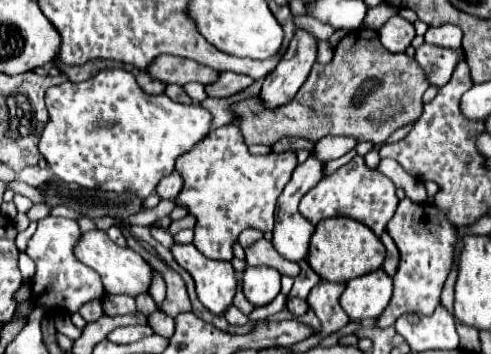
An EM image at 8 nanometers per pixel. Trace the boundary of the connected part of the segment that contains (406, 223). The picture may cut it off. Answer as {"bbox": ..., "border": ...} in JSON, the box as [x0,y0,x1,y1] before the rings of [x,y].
{"bbox":[377,199,455,327],"border":[[[409,199],[399,201],[395,215],[387,223],[387,233],[393,237],[395,245],[401,251],[399,269],[393,277],[393,295],[389,307],[377,319],[379,327],[389,327],[397,317],[405,313],[431,315],[439,305],[443,283],[451,271],[453,263],[453,245],[455,245],[455,227],[447,217],[437,211],[431,203],[413,203]]]}

